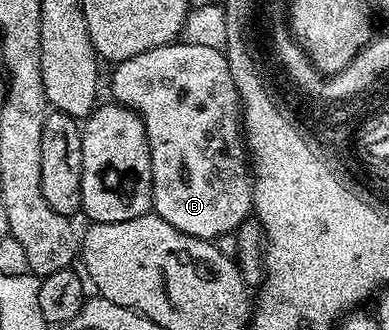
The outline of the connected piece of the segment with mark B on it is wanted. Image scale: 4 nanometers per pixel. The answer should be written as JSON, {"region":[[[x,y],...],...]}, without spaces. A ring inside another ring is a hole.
{"region":[[[186,42],[162,44],[145,54],[118,61],[111,72],[110,99],[138,112],[147,127],[151,151],[151,202],[154,215],[165,218],[190,236],[218,241],[218,236],[234,233],[252,215],[253,172],[245,147],[241,109],[229,62],[220,49],[193,46]]]}

